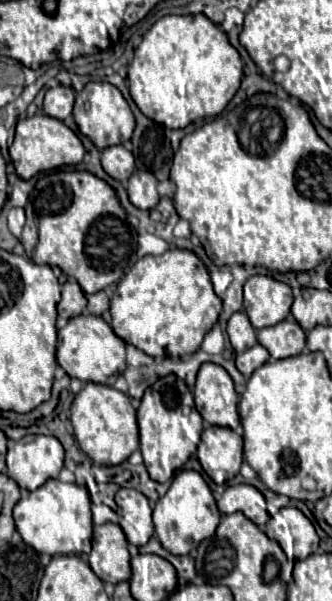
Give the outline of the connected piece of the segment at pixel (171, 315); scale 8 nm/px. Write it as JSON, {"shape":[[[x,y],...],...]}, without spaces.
{"shape":[[[171,248],[161,256],[143,256],[119,282],[111,298],[111,328],[119,338],[151,357],[191,354],[217,322],[221,298],[213,292],[205,264],[191,252]]]}

